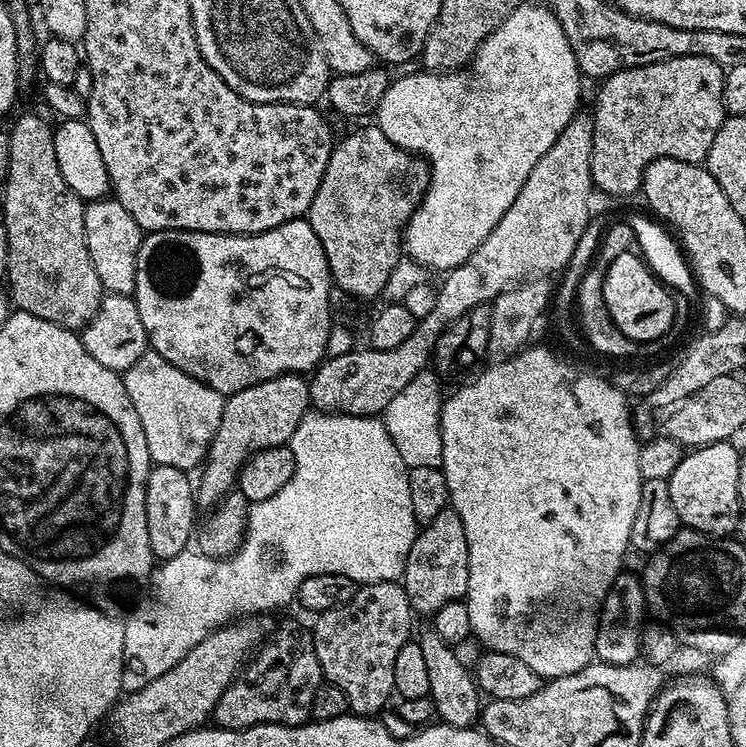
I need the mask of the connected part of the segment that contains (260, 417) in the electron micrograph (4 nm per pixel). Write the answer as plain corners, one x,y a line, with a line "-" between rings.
287,372
278,378
246,386
246,390
231,393
225,399
222,422
208,447
207,457
195,485
196,503
201,509
211,510
222,497
237,487
242,466
255,452
287,445
294,430
310,411
309,381
303,375

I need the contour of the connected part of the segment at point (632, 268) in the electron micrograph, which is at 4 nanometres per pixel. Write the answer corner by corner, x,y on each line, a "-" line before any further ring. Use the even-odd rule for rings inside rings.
636,252
622,253
610,262
604,279
604,297
606,310
623,334
632,340
656,340
666,335
676,320
673,293
648,268
644,257

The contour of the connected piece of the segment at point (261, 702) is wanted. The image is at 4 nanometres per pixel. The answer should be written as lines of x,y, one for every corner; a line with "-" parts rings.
307,627
278,632
249,659
236,681
218,698
214,720
219,727
239,730
256,724
309,723
314,694
322,683
312,633

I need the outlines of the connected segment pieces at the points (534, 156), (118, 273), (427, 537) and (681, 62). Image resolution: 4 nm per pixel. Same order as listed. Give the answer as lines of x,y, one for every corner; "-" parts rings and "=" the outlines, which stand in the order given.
521,2
514,10
514,14
510,14
510,18
506,18
506,22
502,22
502,26
494,29
482,42
482,46
478,46
476,55
468,61
465,67
451,72
419,71
412,72
409,76
400,76
397,80
395,77
389,83
386,94
382,94
382,102
376,107
374,120
382,130
382,134
386,134
386,138
390,138
390,142
394,142
406,152
423,158
430,169
430,179
428,187
424,189
424,199
417,204
408,220
408,227
402,233
403,247
409,257
412,257
417,263
423,264
427,269
447,270
457,268
462,262
466,262
466,258
470,258
470,254
474,254
474,250
478,250
478,246
482,246
486,234
490,234
490,230
494,230
494,226
498,226
498,218
502,218
502,214
506,214
506,210
510,210
510,202
514,202
514,198
518,198
518,190
522,190
522,182
526,182
526,178
530,178
530,170
534,170
538,158
542,158
542,154
546,154
546,150
550,150
550,146
554,146
558,134
562,134
565,126
572,121
573,116
581,107
580,80
582,81
582,73
576,64
574,50
562,30
558,18
540,2
536,2
536,4
=
115,198
89,200
84,206
84,229
86,250
90,250
94,270
98,270
105,293
132,296
136,290
136,255
140,249
142,229
134,218
130,218
130,210
=
450,506
434,518
434,522
423,525
417,531
410,546
410,554
404,563
402,583
410,598
413,613
420,612
425,618
436,615
446,602
464,600
468,594
468,547
466,530
462,530
462,518
=
705,56
670,58
666,62
654,62
650,66
624,68
603,81
596,96
596,109
591,109
594,126
592,147
592,182
599,191
612,198
632,196
641,191
644,171
650,162
658,158
678,158
678,162
703,165
708,159
710,146
726,119
724,111
723,64

